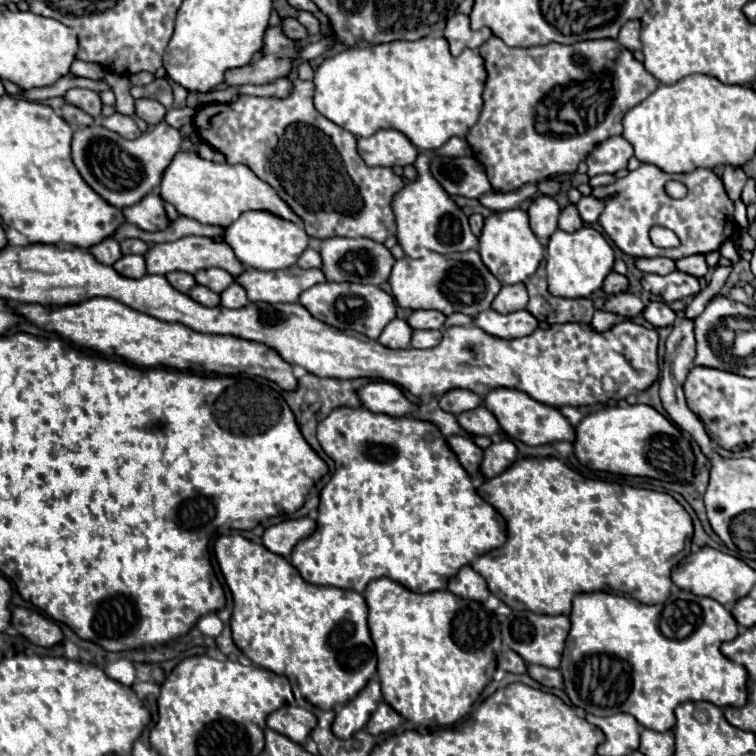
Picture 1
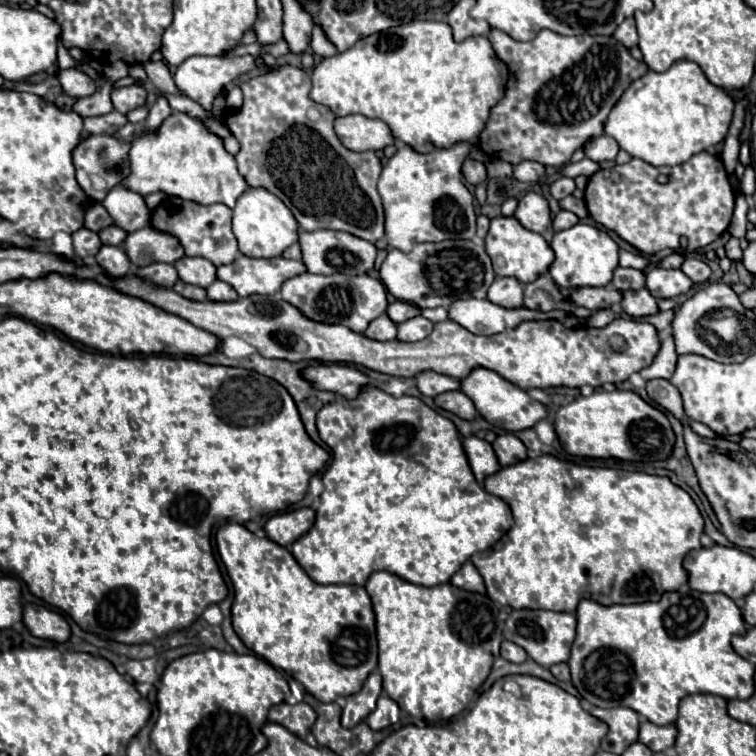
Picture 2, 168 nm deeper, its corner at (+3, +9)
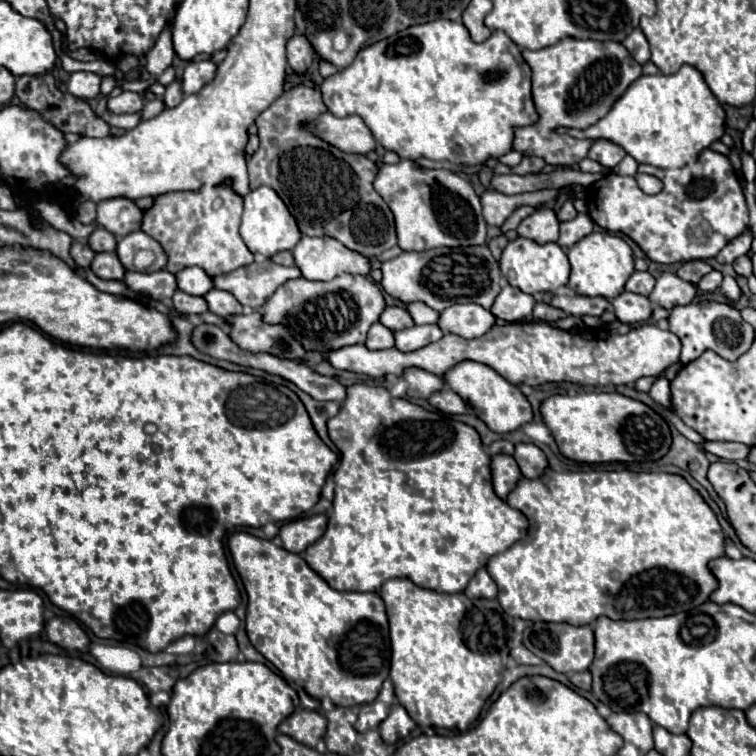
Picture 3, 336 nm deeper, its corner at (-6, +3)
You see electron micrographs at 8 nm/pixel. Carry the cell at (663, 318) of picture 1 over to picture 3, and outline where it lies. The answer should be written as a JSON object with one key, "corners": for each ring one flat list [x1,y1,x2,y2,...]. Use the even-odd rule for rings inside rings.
{"corners":[[622,292,612,300,616,318,624,324,638,324,652,318,652,304,646,296,638,296,632,292]]}

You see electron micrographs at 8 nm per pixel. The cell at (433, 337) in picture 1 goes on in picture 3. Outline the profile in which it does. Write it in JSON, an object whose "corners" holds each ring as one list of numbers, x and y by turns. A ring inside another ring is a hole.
{"corners":[[426,324,426,326,412,326,408,330,400,330,394,334,396,338,396,348,400,352,412,352,422,346,428,346,436,340,440,340,444,332,436,324]]}

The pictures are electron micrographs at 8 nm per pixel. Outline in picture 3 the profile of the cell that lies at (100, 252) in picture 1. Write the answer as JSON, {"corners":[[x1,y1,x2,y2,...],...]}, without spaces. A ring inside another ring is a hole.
{"corners":[[74,242,70,254,72,254,74,262,76,262,80,268,88,268,88,266,92,264,94,256,96,256,96,252,94,252,86,242,84,242,84,244,82,244,82,242]]}

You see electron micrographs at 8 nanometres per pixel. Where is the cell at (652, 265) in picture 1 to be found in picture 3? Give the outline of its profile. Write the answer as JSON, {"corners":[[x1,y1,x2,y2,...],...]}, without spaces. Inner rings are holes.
{"corners":[[690,260,690,262,684,262,680,268,678,268,678,276,682,278,682,280,686,280,686,282,692,282,692,284,698,284,698,280,704,276,704,274,708,274,708,272,712,272,714,268,706,262,706,260]]}

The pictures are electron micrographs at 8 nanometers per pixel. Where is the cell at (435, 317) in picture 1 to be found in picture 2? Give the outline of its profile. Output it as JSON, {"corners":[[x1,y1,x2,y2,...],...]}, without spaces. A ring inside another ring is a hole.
{"corners":[[397,300,397,302,393,302,393,304,387,306,387,312,385,312,385,314,387,314,395,324,401,324,401,322,417,316,417,314,419,314,419,308,413,306,413,304,409,304,409,302]]}

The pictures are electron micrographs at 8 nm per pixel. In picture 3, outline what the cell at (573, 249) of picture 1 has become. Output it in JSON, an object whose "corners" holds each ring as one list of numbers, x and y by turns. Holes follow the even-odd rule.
{"corners":[[592,232,578,240,568,250,568,260,572,264,568,286,576,294,584,296,604,296,612,300,624,292,626,280,634,274,634,258,630,246,620,236,610,232]]}

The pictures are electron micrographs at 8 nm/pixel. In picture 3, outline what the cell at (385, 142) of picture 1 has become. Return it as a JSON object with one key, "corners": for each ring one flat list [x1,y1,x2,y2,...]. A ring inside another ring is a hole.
{"corners":[[326,112,310,126,310,130,342,152,368,154,376,150,376,140,360,116,338,118]]}

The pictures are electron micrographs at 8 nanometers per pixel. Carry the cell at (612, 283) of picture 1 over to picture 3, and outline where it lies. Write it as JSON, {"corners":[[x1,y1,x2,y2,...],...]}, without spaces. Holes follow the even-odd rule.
{"corners":[[634,272,630,276,630,280,626,282,626,290,628,292,634,292,634,294,642,294,642,296,648,296,654,288,654,278,648,274,648,272]]}

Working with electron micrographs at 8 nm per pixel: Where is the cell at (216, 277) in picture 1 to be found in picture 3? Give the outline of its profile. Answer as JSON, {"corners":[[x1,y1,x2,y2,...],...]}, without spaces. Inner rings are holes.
{"corners":[[184,268,182,272,176,274,176,284,180,290,194,294,194,296,204,296,206,292,210,292,214,288,214,282,210,276,206,276,206,272,202,272,202,268]]}

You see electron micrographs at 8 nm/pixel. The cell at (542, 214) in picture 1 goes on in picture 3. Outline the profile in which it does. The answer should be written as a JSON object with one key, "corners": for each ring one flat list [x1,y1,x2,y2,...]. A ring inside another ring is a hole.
{"corners":[[538,208,534,214,524,218,518,226,518,234,532,238,540,244,558,240,558,218,550,208]]}

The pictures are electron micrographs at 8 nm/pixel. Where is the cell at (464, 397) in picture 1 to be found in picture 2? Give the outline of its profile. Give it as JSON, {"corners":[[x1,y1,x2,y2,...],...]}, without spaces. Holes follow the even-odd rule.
{"corners":[[431,370,419,372,415,376,415,386,423,396,431,396,431,398,449,390,459,390,459,382,455,378,449,378,445,374,437,374]]}

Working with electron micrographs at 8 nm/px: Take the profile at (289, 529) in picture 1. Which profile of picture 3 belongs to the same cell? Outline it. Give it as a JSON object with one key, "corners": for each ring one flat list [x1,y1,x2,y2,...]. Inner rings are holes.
{"corners":[[324,514,306,516,306,518,286,522,286,524,280,526,282,544,288,552,300,554,324,534,324,530,326,530,324,526,326,526,326,516]]}

